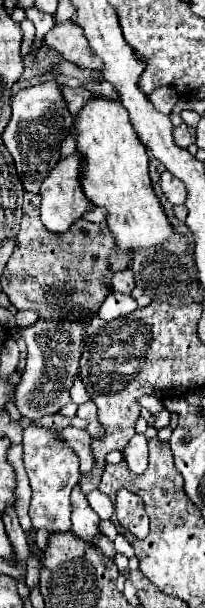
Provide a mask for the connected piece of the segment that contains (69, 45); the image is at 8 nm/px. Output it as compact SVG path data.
M66 21L64 25L54 25L50 33L46 33L46 43L58 49L70 63L78 67L88 67L98 71L98 61L90 57L90 49L86 45L86 37L82 37L82 29L74 25L74 21Z

